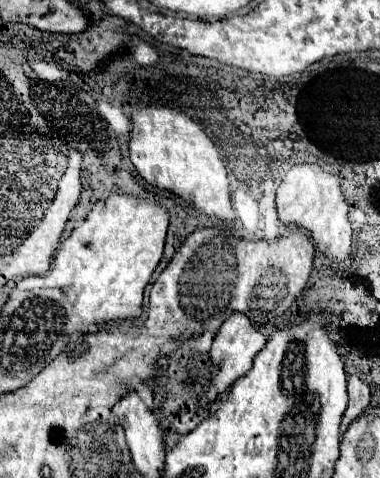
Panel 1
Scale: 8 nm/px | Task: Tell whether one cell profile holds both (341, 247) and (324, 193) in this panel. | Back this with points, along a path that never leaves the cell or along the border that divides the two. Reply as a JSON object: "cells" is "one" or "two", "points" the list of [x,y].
{"cells":"one","points":[[335,220]]}

